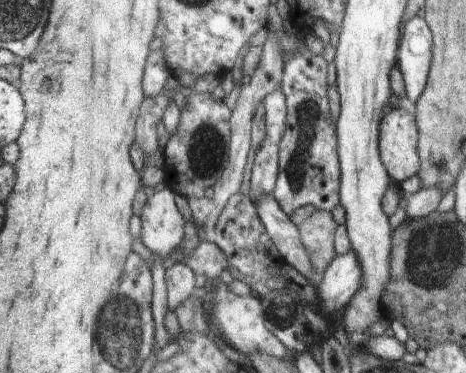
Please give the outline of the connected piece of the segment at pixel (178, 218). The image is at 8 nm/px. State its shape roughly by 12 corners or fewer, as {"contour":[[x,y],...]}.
{"contour":[[170,187],[143,209],[144,244],[168,257],[184,244],[188,219]]}

